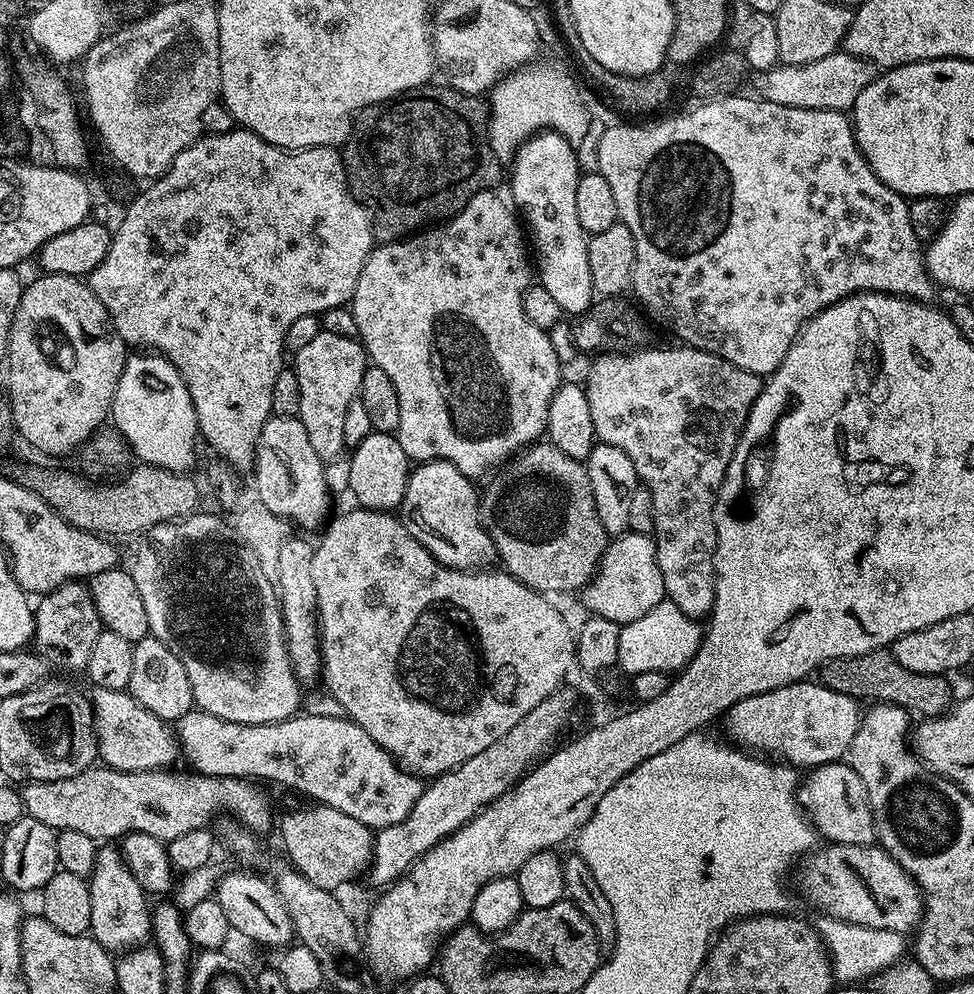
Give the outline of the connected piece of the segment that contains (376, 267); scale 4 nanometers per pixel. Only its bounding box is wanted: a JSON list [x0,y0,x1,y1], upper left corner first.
[350,190,562,478]

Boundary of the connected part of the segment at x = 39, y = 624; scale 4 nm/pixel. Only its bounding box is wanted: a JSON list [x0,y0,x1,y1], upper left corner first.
[34,582,102,669]

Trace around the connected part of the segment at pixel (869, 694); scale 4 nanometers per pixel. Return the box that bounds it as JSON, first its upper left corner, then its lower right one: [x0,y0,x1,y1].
[818,648,953,718]

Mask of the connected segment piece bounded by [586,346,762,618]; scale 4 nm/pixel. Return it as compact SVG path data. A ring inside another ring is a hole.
M641 346L630 352L605 352L597 355L588 372L588 384L586 391L590 402L590 418L594 418L594 430L596 439L601 444L618 446L630 462L634 462L637 481L643 487L650 490L654 498L654 532L656 542L656 557L658 558L658 570L662 570L662 582L667 599L682 610L682 614L693 618L704 618L709 615L714 606L714 594L716 593L716 523L714 522L713 510L716 508L716 495L724 485L724 475L732 461L732 455L736 444L740 440L740 431L748 420L748 411L754 406L762 387L761 377L752 372L742 370L730 362L726 362L721 356L715 356L701 348L689 348L687 346L676 346L680 348L648 348Z

